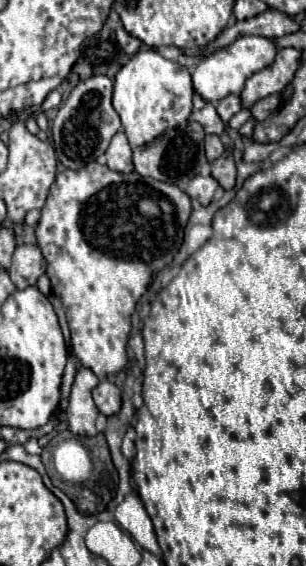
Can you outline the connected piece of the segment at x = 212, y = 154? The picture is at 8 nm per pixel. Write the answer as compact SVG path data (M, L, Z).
M209 134L209 136L205 138L205 152L207 152L207 160L209 160L209 162L213 162L215 158L219 158L219 156L223 154L223 144L221 144L219 136Z

